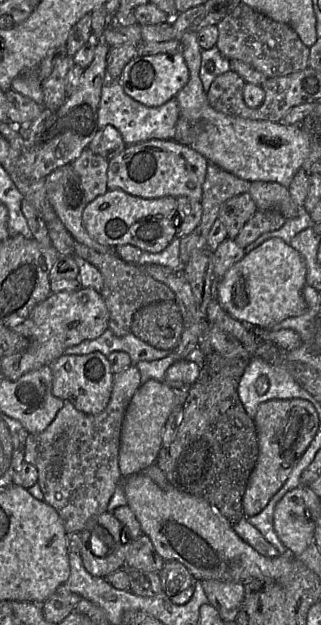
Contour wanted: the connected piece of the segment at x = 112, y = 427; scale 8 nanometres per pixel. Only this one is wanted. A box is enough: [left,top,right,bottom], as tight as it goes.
[24,364,141,533]

